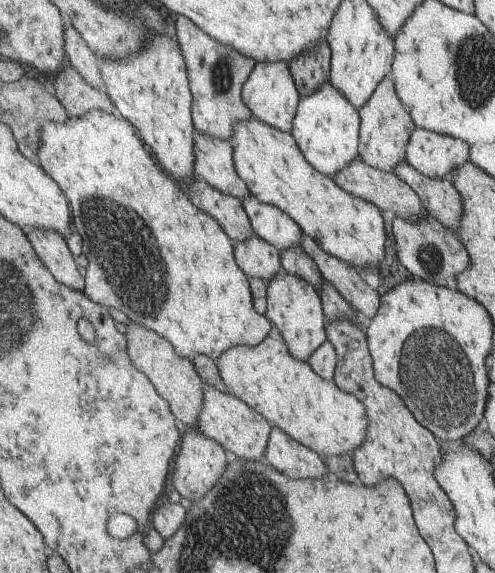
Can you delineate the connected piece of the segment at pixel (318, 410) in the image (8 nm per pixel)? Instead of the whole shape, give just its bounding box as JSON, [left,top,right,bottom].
[216,326,370,460]

